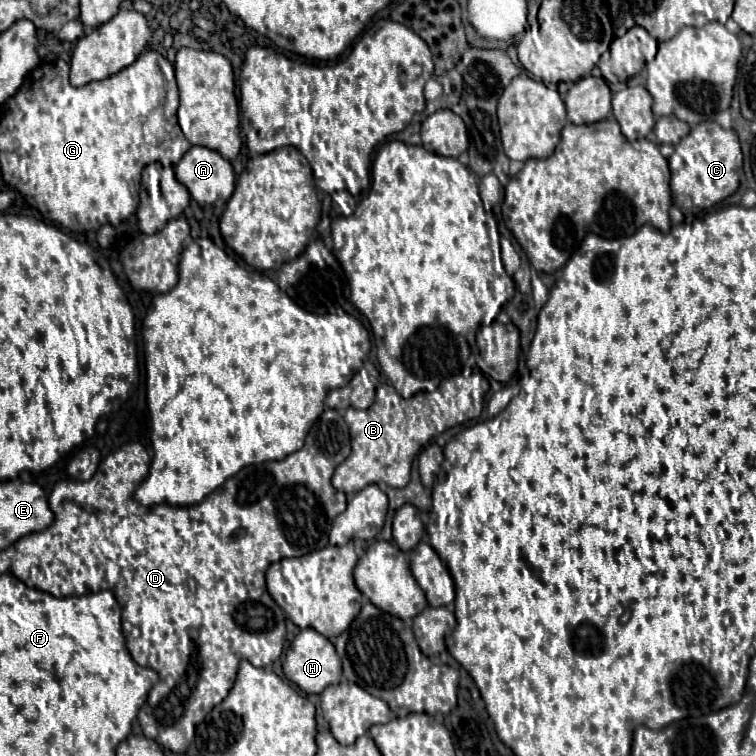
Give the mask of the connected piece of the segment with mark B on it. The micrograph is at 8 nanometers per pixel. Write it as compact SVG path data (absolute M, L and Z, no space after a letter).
M474 372L469 377L459 374L453 378L447 378L437 386L435 392L417 392L413 398L407 398L407 400L401 398L391 384L387 382L379 384L373 406L369 406L367 410L347 408L345 412L345 422L351 434L351 454L343 464L335 468L333 486L337 490L343 490L345 494L355 494L367 484L377 484L377 482L385 482L391 488L405 488L411 478L409 474L411 474L411 464L415 454L443 430L477 419L483 409L484 396L489 390L488 380L479 372Z

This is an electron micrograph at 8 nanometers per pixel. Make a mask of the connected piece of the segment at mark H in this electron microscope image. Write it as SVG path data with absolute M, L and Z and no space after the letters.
M307 628L307 630L301 630L295 636L295 640L291 642L289 650L285 652L283 672L285 677L289 678L293 684L297 684L303 692L307 692L307 694L321 694L323 688L327 688L331 684L339 684L342 664L340 657L335 652L335 646L325 636L321 636L319 632Z

